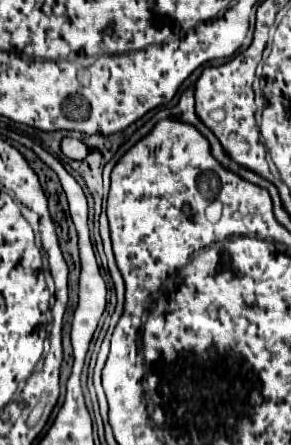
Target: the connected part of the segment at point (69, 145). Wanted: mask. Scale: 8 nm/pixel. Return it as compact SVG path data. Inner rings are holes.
M64 137L62 143L60 143L60 149L62 149L62 153L66 157L76 159L76 161L80 161L80 159L84 159L88 155L88 147L84 145L84 141L74 139L74 137Z

